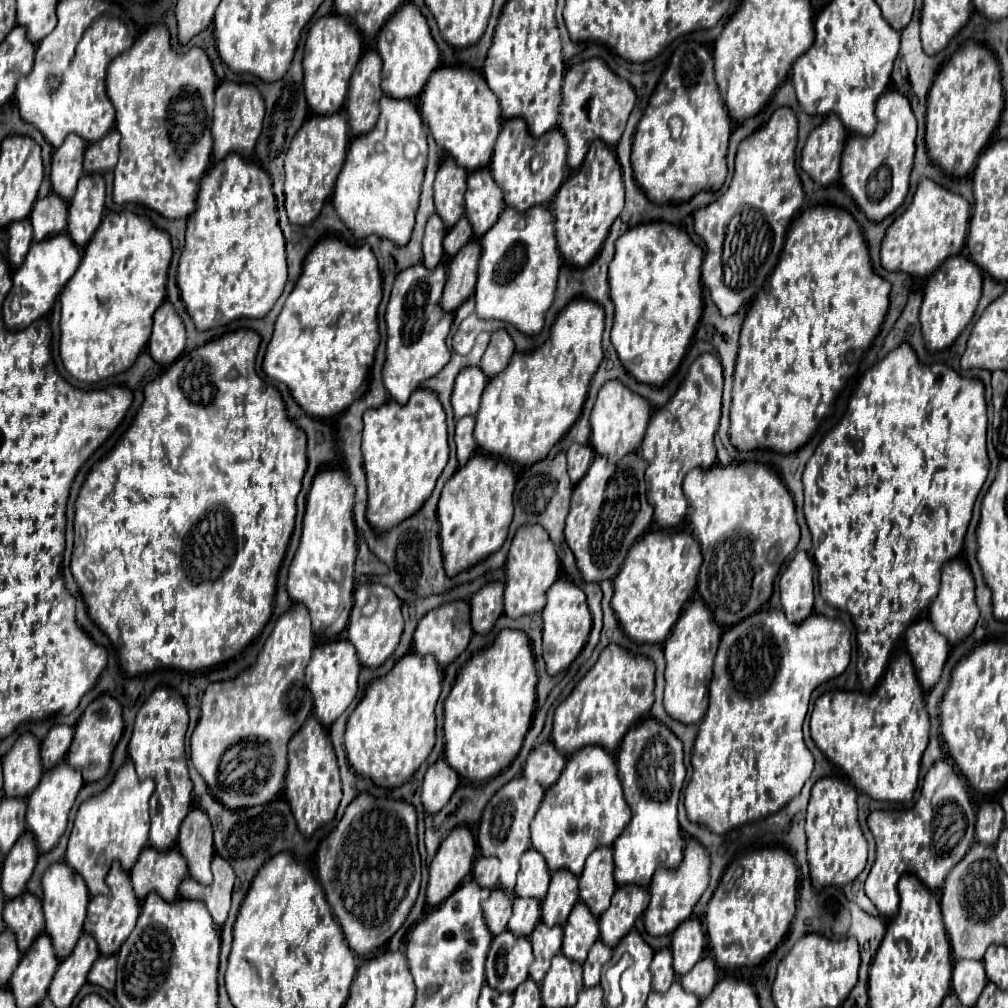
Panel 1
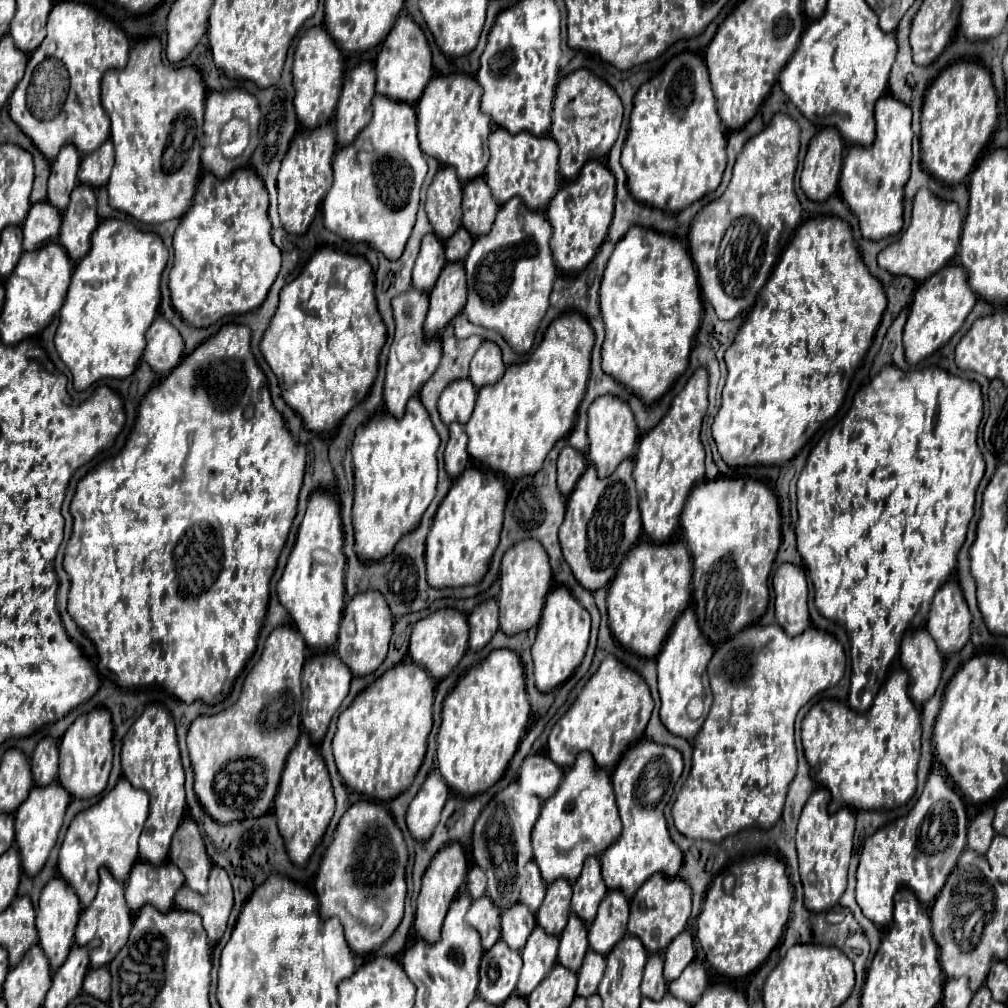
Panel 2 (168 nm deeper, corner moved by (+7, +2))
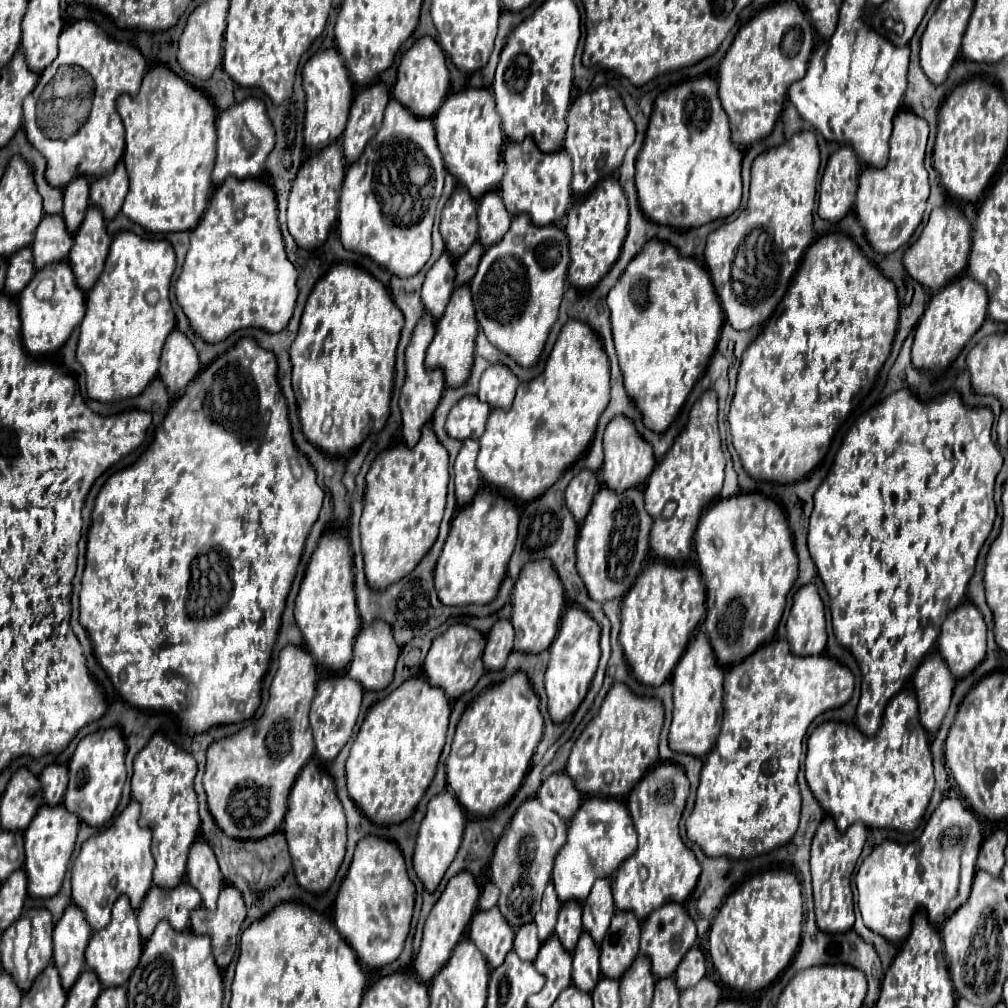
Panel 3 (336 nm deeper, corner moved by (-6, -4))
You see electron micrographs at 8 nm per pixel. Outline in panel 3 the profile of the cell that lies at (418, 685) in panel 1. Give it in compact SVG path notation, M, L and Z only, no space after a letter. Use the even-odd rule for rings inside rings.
M420 676L408 678L368 710L346 760L346 778L348 794L372 822L398 824L414 812L436 774L448 716L450 700L444 690L428 686Z

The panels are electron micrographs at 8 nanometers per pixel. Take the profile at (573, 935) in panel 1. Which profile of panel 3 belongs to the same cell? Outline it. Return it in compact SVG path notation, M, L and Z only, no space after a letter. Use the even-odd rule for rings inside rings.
M584 930L580 934L580 940L574 950L574 968L572 968L572 980L582 992L590 992L592 986L600 980L600 950L596 942L592 942L592 936Z

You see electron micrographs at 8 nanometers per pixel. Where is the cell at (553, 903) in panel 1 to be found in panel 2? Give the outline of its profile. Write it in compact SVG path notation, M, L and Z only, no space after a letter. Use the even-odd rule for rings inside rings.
M555 880L555 884L547 888L543 906L535 916L537 924L545 932L559 936L571 914L569 902L571 902L571 884L567 884L567 880Z

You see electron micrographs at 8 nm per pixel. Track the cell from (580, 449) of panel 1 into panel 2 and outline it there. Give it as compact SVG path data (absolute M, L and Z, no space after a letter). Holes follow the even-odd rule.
M563 448L557 460L557 488L567 498L587 468L585 454L575 448Z

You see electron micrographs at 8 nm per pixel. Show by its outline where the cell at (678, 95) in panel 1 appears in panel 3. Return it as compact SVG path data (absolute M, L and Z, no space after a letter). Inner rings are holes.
M710 76L690 78L656 98L654 112L646 130L646 140L636 160L638 202L646 218L672 228L698 228L718 218L728 218L740 206L742 152L734 146L728 116L718 100L718 84Z

